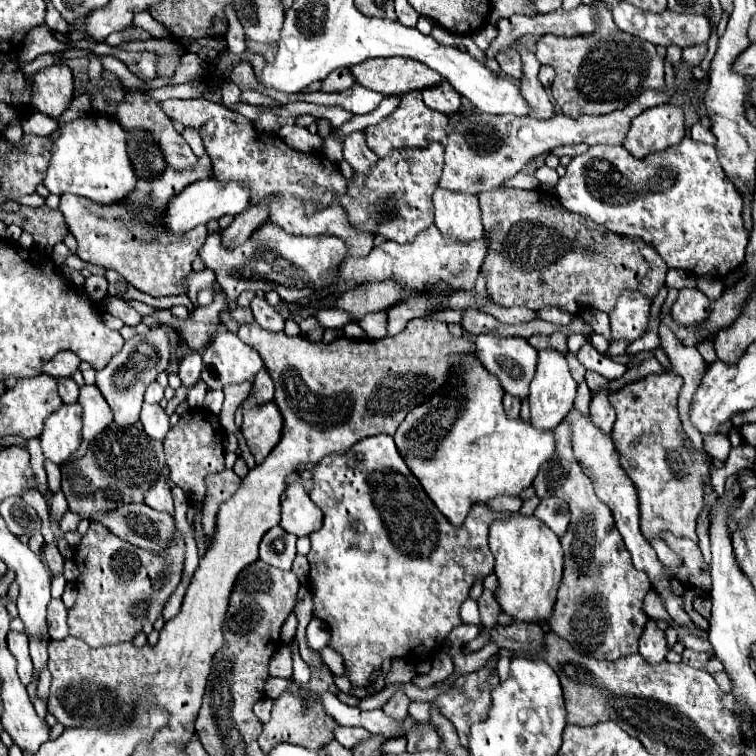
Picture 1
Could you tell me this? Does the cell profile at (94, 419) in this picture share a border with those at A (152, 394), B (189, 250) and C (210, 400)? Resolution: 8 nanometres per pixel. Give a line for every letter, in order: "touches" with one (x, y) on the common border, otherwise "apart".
A: apart
B: apart
C: apart

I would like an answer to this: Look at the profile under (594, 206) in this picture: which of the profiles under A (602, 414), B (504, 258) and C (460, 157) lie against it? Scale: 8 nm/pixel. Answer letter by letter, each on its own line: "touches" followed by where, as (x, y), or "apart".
A: apart
B: touches (613, 231)
C: touches (606, 144)

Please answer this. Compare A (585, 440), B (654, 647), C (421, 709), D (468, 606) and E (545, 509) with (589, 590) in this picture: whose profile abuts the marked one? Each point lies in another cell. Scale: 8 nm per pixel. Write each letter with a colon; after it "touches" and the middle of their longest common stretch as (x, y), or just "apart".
A: touches (606, 505)
B: touches (640, 635)
C: apart
D: apart
E: touches (568, 509)

